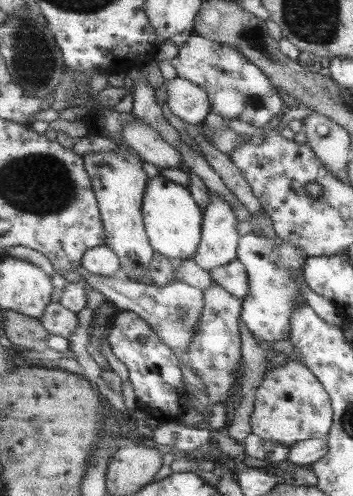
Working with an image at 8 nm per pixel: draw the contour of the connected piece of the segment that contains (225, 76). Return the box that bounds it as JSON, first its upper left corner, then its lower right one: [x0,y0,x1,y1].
[171,33,286,128]

